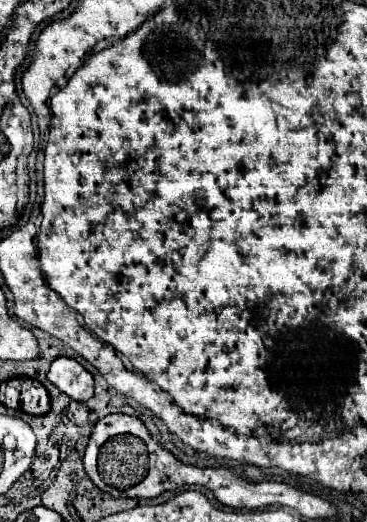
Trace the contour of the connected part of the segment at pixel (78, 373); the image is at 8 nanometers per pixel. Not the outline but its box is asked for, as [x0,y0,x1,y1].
[47,357,95,401]

